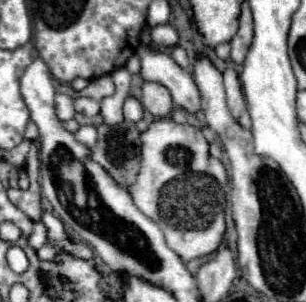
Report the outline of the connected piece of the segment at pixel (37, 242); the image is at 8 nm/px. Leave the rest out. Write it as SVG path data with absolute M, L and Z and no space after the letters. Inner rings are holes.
M36 223L32 235L28 237L28 245L30 245L32 249L40 249L44 243L46 243L46 241L44 241L44 225Z

